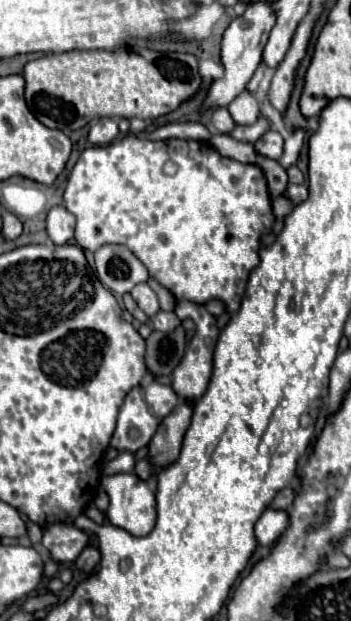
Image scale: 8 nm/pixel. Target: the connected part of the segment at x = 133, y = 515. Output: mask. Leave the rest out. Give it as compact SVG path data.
M136 474L103 476L101 488L110 498L108 520L134 536L146 536L156 522L156 500L148 482Z

